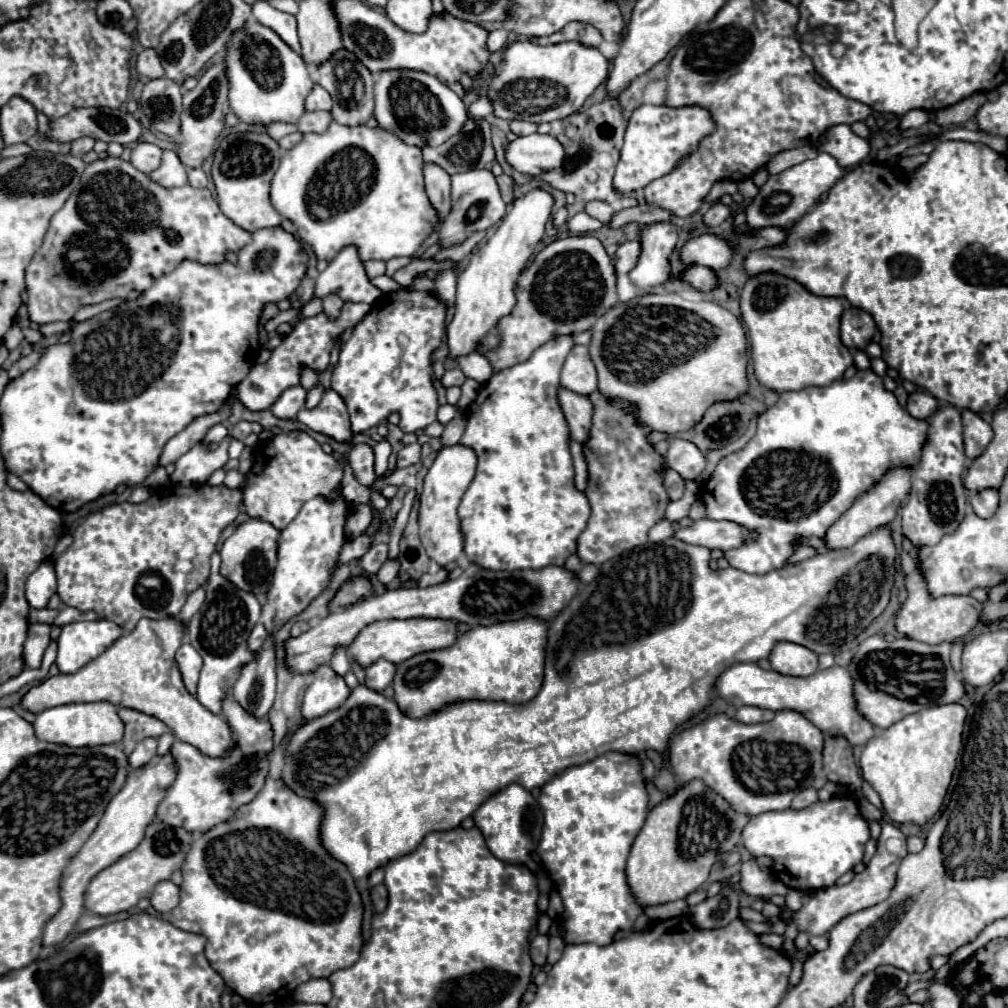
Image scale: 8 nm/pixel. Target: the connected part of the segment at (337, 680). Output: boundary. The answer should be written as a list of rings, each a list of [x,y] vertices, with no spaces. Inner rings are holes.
[[[328,665],[318,667],[312,673],[312,683],[308,685],[302,701],[304,719],[316,719],[328,711],[340,707],[350,695],[346,681],[334,673]]]

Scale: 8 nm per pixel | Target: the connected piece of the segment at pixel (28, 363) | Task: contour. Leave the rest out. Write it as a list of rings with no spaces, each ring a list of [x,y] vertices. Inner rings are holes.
[[[42,347],[42,349],[34,349],[30,355],[20,357],[20,359],[10,367],[10,371],[8,371],[10,379],[16,379],[16,377],[20,377],[24,371],[32,369],[32,367],[38,363],[38,359],[40,359],[40,355],[42,355],[44,351],[46,351],[46,347]]]

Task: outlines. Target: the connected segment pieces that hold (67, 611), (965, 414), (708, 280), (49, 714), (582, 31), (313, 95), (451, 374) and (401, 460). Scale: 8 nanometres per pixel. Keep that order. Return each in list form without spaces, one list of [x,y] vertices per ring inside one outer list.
[[[64,607],[64,609],[60,611],[60,615],[56,617],[54,623],[56,623],[56,625],[68,625],[68,623],[72,623],[72,621],[90,621],[90,619],[98,619],[98,615],[92,613],[92,611],[84,613],[84,611],[74,609],[74,607]]]
[[[962,409],[962,429],[964,429],[964,447],[966,457],[976,459],[980,451],[988,445],[988,439],[992,439],[992,427],[988,421],[984,421],[978,413]]]
[[[692,265],[684,275],[682,275],[684,281],[688,281],[694,289],[698,291],[710,291],[714,289],[716,285],[716,275],[712,269],[706,269],[706,267],[700,267],[700,265]]]
[[[96,701],[96,703],[68,703],[68,705],[44,709],[36,715],[34,731],[40,741],[60,743],[68,747],[98,747],[98,745],[112,745],[122,741],[124,725],[112,703]]]
[[[568,23],[562,31],[548,37],[550,43],[564,43],[564,41],[578,41],[588,47],[598,47],[602,43],[600,31],[586,23]]]
[[[314,85],[314,89],[310,91],[310,95],[306,99],[306,109],[308,111],[316,111],[316,109],[330,111],[332,109],[332,97],[328,95],[328,91],[324,91],[324,87]]]
[[[456,367],[456,369],[450,369],[442,375],[442,385],[444,387],[452,387],[452,385],[462,385],[464,383],[464,373]]]
[[[420,443],[404,445],[404,449],[398,453],[396,467],[408,467],[408,465],[414,465],[414,463],[420,461],[420,457],[422,457],[422,445],[420,445]]]

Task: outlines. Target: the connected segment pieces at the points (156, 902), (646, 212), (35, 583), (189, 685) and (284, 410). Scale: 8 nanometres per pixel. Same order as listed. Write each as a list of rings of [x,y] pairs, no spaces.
[[[160,881],[160,883],[156,883],[156,887],[154,887],[154,891],[152,891],[152,897],[150,897],[152,907],[154,907],[158,913],[168,913],[168,911],[172,911],[172,909],[178,905],[178,901],[180,901],[178,891],[180,891],[178,885],[174,885],[172,881]]]
[[[640,203],[638,207],[632,209],[622,209],[618,213],[612,215],[612,219],[608,221],[608,227],[618,229],[624,227],[626,223],[640,223],[640,225],[650,225],[650,223],[658,223],[658,221],[666,221],[670,217],[668,211],[660,209],[660,207],[652,207],[648,203]]]
[[[44,561],[28,579],[26,579],[26,599],[30,607],[44,609],[48,605],[48,599],[56,593],[56,575],[54,575],[54,563]]]
[[[184,643],[178,649],[178,653],[176,653],[176,661],[180,665],[186,689],[192,695],[196,695],[196,683],[198,683],[198,675],[200,675],[200,669],[202,669],[202,657],[200,657],[200,653],[190,643]]]
[[[302,385],[288,387],[272,405],[272,413],[280,419],[294,419],[306,403],[306,389]]]

